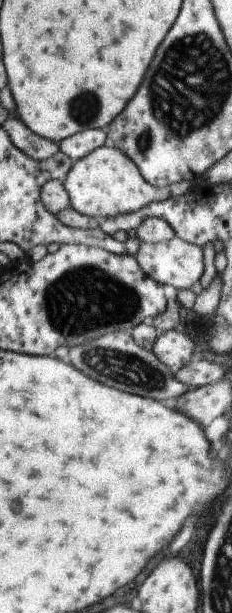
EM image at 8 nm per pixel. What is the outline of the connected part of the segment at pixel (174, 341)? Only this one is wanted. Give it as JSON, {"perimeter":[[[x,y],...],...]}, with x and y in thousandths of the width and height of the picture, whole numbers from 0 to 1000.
{"perimeter":[[[754,538],[707,540],[655,561],[655,576],[750,608],[819,589],[836,560],[819,550]]]}

